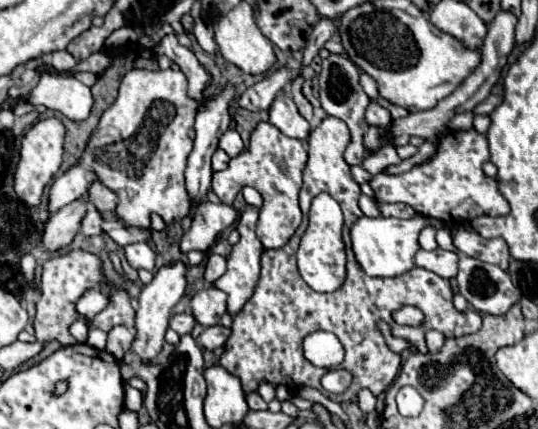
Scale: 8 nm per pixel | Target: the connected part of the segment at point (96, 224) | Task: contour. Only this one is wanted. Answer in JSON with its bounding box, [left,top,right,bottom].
[81,203,103,235]

